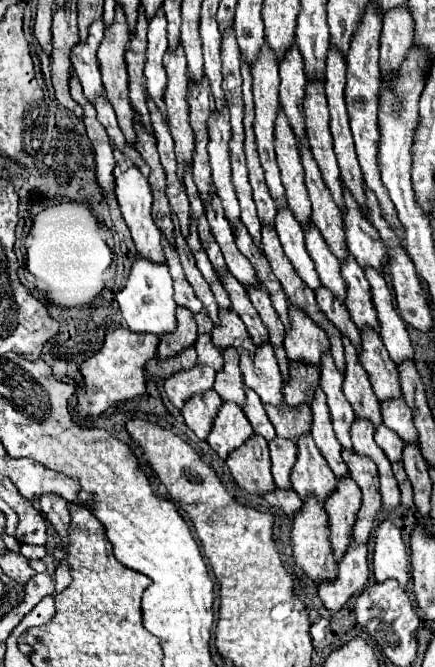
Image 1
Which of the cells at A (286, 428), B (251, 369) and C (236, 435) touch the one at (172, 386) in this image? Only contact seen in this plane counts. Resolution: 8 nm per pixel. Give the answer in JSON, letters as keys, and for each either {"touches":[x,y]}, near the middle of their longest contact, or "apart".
{"A":"apart","B":"apart","C":"apart"}

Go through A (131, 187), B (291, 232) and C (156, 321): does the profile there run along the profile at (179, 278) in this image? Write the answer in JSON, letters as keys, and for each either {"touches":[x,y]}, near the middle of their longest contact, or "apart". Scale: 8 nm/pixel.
{"A":{"touches":[164,255]},"B":"apart","C":{"touches":[173,285]}}

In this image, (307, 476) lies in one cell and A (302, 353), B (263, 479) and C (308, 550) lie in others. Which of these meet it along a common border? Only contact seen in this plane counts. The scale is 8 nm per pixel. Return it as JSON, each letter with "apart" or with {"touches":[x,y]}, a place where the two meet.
{"A":"apart","B":"apart","C":{"touches":[315,500]}}

